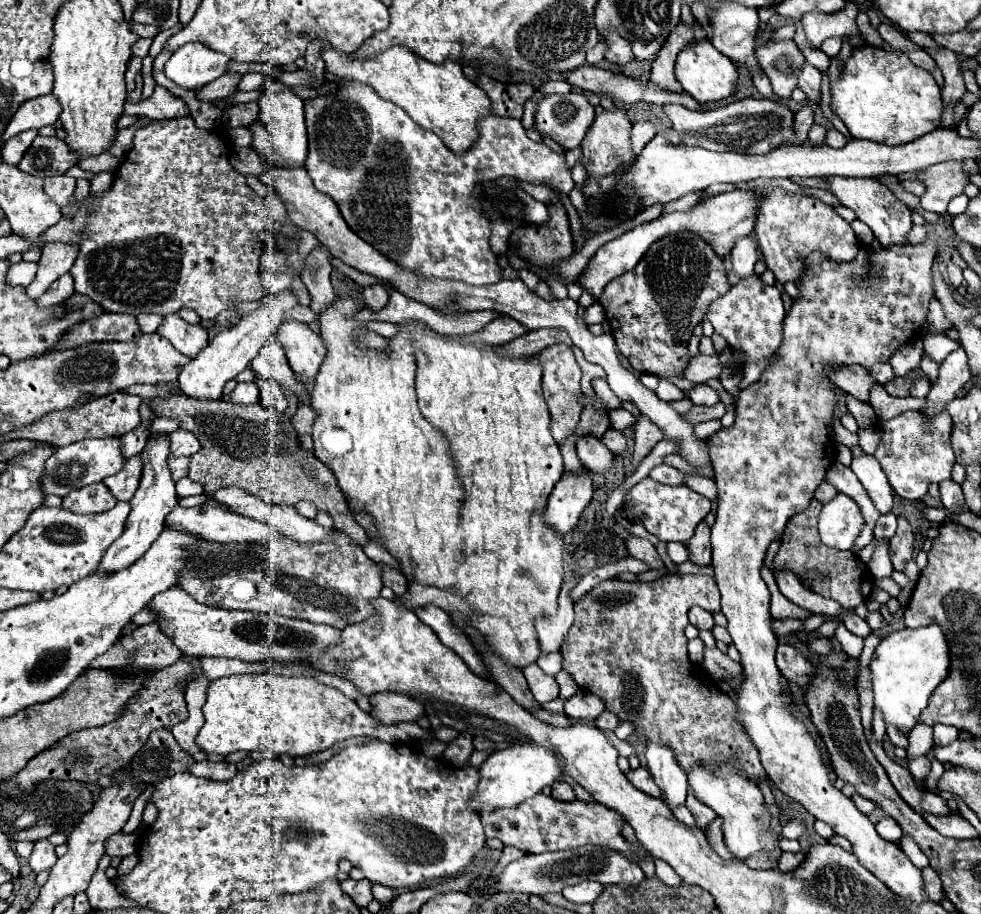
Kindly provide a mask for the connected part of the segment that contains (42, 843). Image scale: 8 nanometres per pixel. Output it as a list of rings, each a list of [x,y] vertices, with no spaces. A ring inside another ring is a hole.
[[[40,839],[34,843],[34,851],[30,855],[30,867],[34,873],[40,873],[44,869],[52,869],[52,865],[56,863],[56,855],[54,855],[54,845],[48,839]]]

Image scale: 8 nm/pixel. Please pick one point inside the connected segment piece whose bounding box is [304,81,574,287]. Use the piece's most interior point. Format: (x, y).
(396, 185)

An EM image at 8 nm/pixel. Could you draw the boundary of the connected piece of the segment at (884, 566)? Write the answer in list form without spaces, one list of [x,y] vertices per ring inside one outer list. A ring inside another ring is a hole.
[[[888,541],[880,543],[868,563],[868,569],[872,571],[874,579],[884,579],[892,575],[892,563],[890,563],[890,553],[888,553]]]

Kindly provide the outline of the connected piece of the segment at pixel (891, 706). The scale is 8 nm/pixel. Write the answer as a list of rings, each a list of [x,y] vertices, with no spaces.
[[[934,623],[918,629],[902,629],[884,637],[870,663],[874,705],[882,709],[884,721],[896,725],[898,729],[912,729],[928,705],[932,691],[948,677],[948,669],[950,649],[940,625]]]

